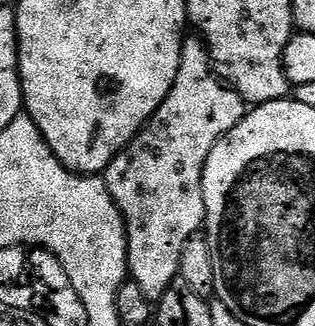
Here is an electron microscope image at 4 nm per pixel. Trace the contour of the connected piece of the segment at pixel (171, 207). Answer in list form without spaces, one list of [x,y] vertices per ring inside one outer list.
[[[186,38],[181,45],[181,60],[179,61],[179,73],[175,73],[175,81],[171,85],[171,93],[167,93],[167,97],[163,101],[163,105],[159,105],[159,109],[155,109],[155,113],[147,122],[145,127],[133,140],[126,145],[117,156],[109,162],[108,167],[103,172],[103,178],[107,189],[111,193],[111,197],[115,201],[115,205],[121,210],[121,215],[125,219],[125,226],[129,233],[129,273],[132,282],[139,285],[139,289],[143,289],[143,293],[147,293],[150,297],[160,297],[168,287],[174,286],[175,280],[181,273],[181,258],[183,257],[183,245],[187,245],[187,241],[191,241],[194,235],[198,234],[205,226],[205,202],[203,201],[203,173],[207,165],[207,157],[211,157],[211,149],[215,149],[215,145],[222,139],[231,129],[235,129],[235,125],[239,125],[239,121],[245,118],[247,114],[247,104],[242,99],[238,91],[234,91],[232,87],[226,85],[222,80],[218,79],[217,72],[213,70],[213,61],[209,57],[209,49],[205,46],[200,38]]]

